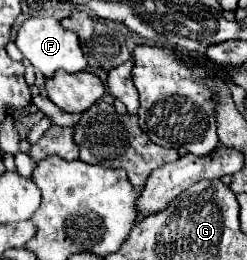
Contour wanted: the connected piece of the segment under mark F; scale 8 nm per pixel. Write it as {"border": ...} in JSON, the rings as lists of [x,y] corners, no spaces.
{"border":[[[38,16],[38,18],[28,18],[16,36],[16,46],[20,48],[20,52],[24,54],[24,58],[36,68],[40,70],[46,78],[54,76],[56,70],[66,70],[66,72],[82,72],[86,70],[86,56],[80,48],[80,40],[72,30],[66,30],[56,18],[52,16]]]}

